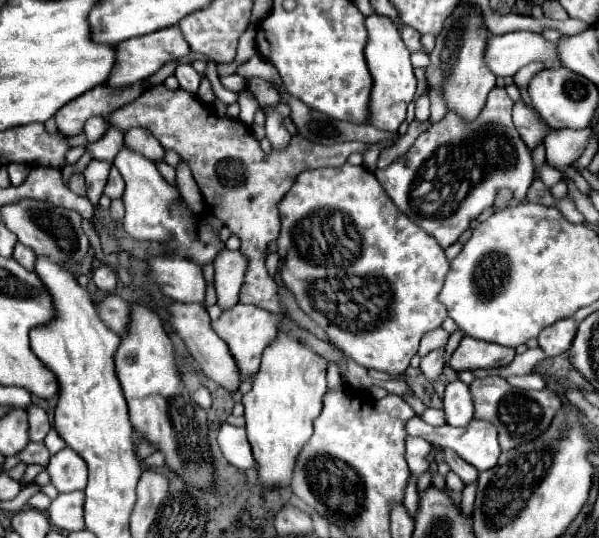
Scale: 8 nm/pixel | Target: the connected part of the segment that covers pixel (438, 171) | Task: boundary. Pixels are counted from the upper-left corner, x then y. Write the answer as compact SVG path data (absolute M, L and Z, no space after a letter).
M494 87L478 121L466 125L454 113L446 113L440 123L418 137L406 157L394 161L386 171L376 171L380 185L394 205L412 223L436 237L444 249L456 243L470 227L470 221L494 203L498 189L508 187L522 201L534 179L530 149L512 125L512 105L514 101L506 89Z

